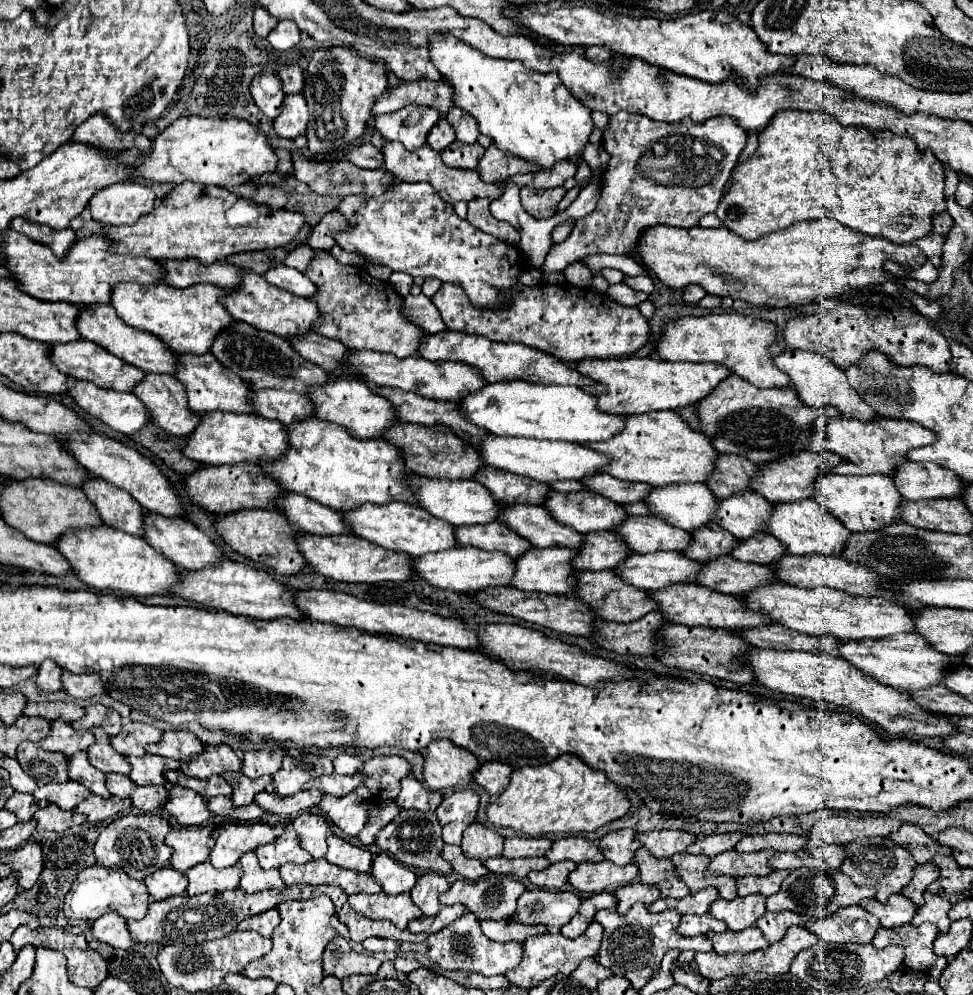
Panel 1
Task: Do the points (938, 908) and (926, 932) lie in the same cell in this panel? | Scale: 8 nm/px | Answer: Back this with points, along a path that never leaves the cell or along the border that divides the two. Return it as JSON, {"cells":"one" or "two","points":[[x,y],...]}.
{"cells":"two","points":[[911,923],[913,923],[915,926],[920,926],[925,922],[930,922],[931,924],[935,924],[935,926],[937,926],[938,933]]}

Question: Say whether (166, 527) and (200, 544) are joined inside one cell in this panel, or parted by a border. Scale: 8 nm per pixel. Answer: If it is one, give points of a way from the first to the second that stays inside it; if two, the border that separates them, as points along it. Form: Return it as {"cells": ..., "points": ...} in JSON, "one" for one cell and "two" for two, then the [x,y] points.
{"cells":"one","points":[[179,551]]}

